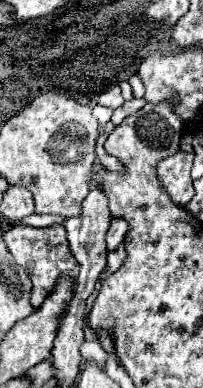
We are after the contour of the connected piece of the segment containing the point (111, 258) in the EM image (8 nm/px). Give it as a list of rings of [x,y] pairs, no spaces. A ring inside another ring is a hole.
[[[120,245],[118,251],[114,251],[114,253],[108,255],[108,267],[100,273],[100,281],[104,281],[108,275],[112,275],[122,263],[124,263],[124,245]]]

